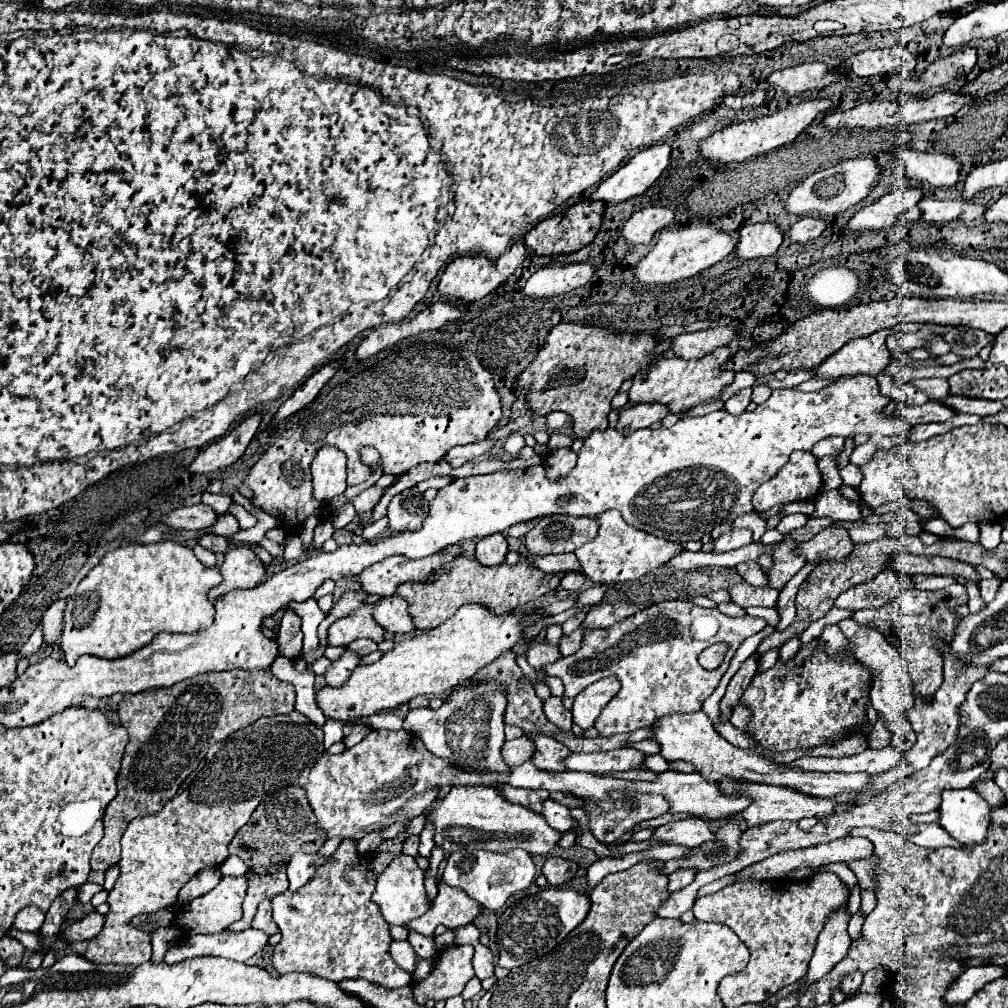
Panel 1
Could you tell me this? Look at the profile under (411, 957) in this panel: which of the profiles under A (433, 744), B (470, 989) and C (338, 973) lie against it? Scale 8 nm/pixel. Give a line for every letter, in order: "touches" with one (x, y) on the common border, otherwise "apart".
A: apart
B: apart
C: touches (396, 962)

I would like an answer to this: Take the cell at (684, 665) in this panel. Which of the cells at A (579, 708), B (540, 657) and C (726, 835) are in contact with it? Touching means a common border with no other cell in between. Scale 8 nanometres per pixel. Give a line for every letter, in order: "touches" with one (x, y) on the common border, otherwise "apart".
A: touches (608, 700)
B: touches (552, 664)
C: apart

